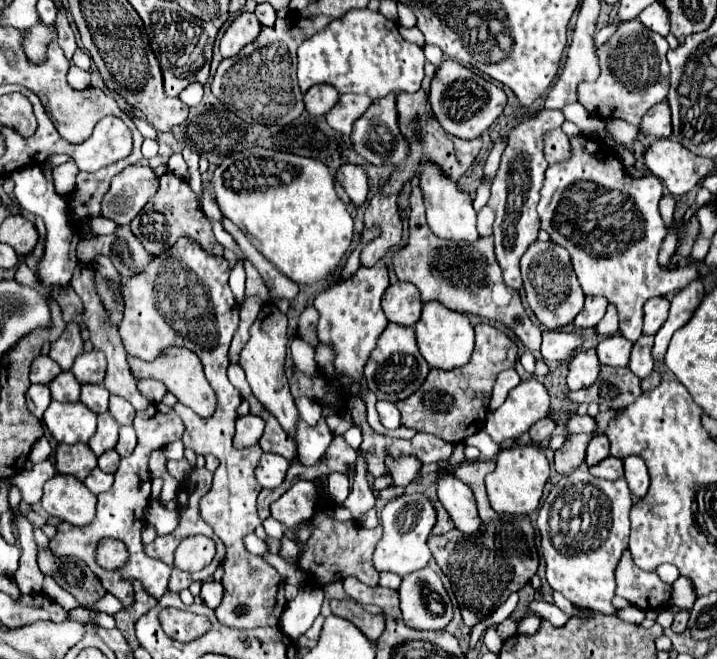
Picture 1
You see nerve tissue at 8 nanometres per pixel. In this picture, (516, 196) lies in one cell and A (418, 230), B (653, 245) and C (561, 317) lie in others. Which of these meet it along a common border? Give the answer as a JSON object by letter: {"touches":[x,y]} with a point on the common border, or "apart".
{"A":{"touches":[500,267]},"B":{"touches":[540,196]},"C":{"touches":[520,260]}}

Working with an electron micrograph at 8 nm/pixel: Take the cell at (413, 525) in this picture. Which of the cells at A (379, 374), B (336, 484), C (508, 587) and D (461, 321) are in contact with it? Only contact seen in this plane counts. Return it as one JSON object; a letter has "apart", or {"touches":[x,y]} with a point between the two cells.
{"A":"apart","B":"apart","C":{"touches":[429,547]},"D":"apart"}

